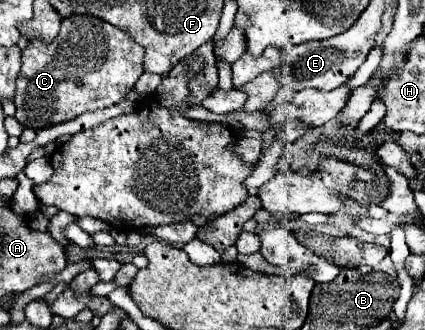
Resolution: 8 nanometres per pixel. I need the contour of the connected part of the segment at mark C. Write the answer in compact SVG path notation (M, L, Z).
M68 17L60 35L50 43L32 41L22 51L22 69L16 79L16 121L34 131L52 127L86 111L112 107L134 87L144 73L144 49L122 29L94 17Z

